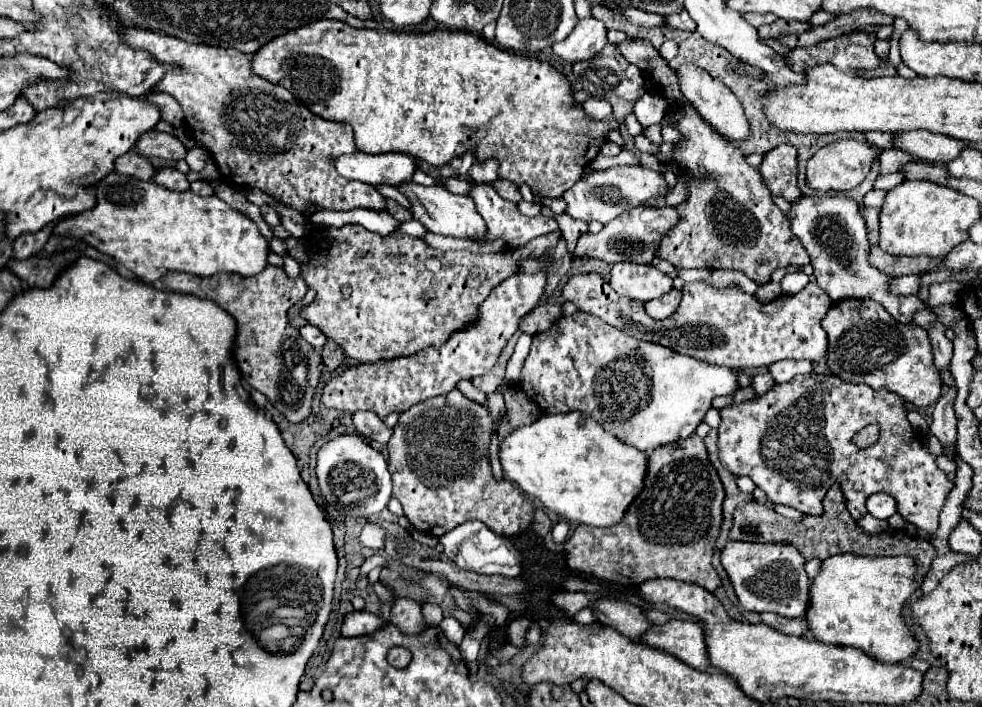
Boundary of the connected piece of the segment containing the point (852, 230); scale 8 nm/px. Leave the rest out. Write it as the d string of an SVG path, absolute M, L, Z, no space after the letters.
M803 196L801 200L793 202L793 208L787 216L791 220L793 234L803 242L811 256L811 264L815 268L817 284L831 296L833 302L847 300L847 298L861 298L861 300L875 300L885 306L895 320L907 322L915 310L923 308L919 296L905 296L893 298L887 292L889 276L881 274L877 268L869 266L867 262L867 228L865 220L859 214L859 206L841 196Z

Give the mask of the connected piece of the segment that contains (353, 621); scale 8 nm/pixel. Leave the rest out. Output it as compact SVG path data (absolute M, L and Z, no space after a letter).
M365 610L361 612L351 612L345 616L345 622L341 626L343 636L365 636L381 630L387 622L375 614L369 614Z

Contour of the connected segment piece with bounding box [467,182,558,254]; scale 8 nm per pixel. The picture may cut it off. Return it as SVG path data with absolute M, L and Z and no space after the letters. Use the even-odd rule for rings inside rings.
M471 182L471 190L467 192L467 196L475 200L475 206L477 206L479 214L483 216L483 220L487 224L485 238L477 240L477 242L487 244L487 242L493 242L493 240L503 240L505 242L505 250L499 252L499 254L513 254L515 250L519 250L521 246L525 246L527 242L531 242L531 238L537 238L537 236L541 236L543 233L549 233L558 229L557 222L553 218L547 218L547 216L529 218L529 216L521 214L515 202L509 202L509 200L501 198L497 194L497 190L493 186L489 186L489 184Z

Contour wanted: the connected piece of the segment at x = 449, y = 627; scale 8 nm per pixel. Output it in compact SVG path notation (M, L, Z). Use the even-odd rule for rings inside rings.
M443 618L441 624L439 624L439 628L441 628L443 634L449 638L449 642L461 644L465 636L465 630L463 630L463 626L457 622L455 618Z

